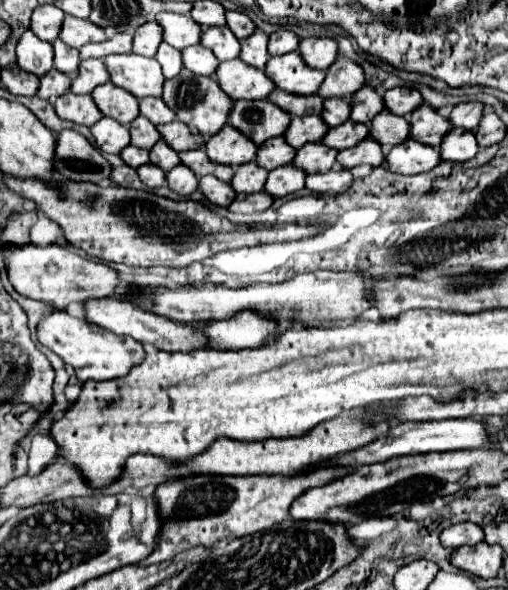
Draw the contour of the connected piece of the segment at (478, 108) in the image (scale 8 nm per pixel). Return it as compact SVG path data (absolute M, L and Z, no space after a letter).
M461 102L453 108L449 122L451 126L459 126L465 130L475 130L483 118L483 104L481 102Z

